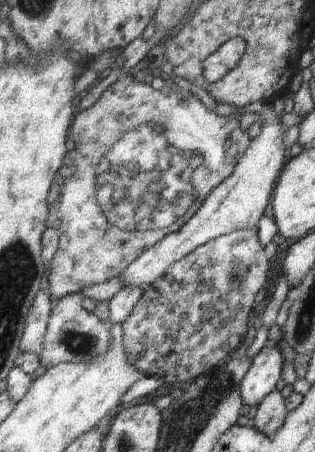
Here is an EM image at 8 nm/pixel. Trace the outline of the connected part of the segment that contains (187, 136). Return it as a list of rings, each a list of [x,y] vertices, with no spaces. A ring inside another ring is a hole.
[[[123,75],[121,80],[107,86],[100,98],[95,101],[88,101],[79,108],[73,117],[69,137],[75,143],[75,148],[67,152],[65,162],[58,173],[64,178],[63,189],[60,191],[60,196],[55,205],[58,218],[61,221],[58,229],[61,233],[60,249],[52,260],[49,275],[49,282],[51,283],[49,294],[53,300],[57,301],[72,295],[72,293],[80,293],[84,287],[104,283],[104,281],[120,275],[143,251],[149,250],[171,231],[180,229],[202,205],[207,194],[232,173],[236,162],[240,159],[250,141],[248,135],[246,135],[246,130],[240,129],[238,119],[228,119],[228,116],[216,115],[212,110],[206,109],[190,91],[170,89],[167,85],[157,91],[148,84],[138,82],[133,76],[126,75]]]

